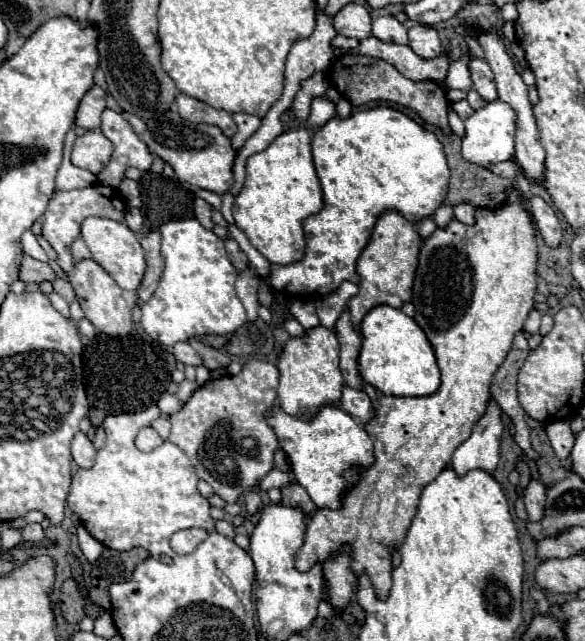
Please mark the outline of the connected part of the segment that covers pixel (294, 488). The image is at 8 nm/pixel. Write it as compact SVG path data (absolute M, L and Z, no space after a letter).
M286 485L282 487L282 505L286 507L300 507L306 517L310 517L316 511L316 505L308 497L306 489L302 485Z

